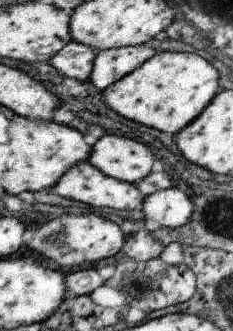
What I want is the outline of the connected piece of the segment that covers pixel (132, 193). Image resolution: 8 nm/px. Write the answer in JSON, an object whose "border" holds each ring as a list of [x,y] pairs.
{"border":[[[89,161],[76,163],[70,170],[66,171],[58,179],[57,184],[53,186],[52,192],[64,196],[64,198],[71,198],[72,200],[78,200],[78,202],[86,202],[90,206],[108,206],[108,208],[114,208],[114,210],[140,209],[145,197],[136,183],[130,184],[119,181],[114,177],[106,176],[105,173],[99,171]]]}

